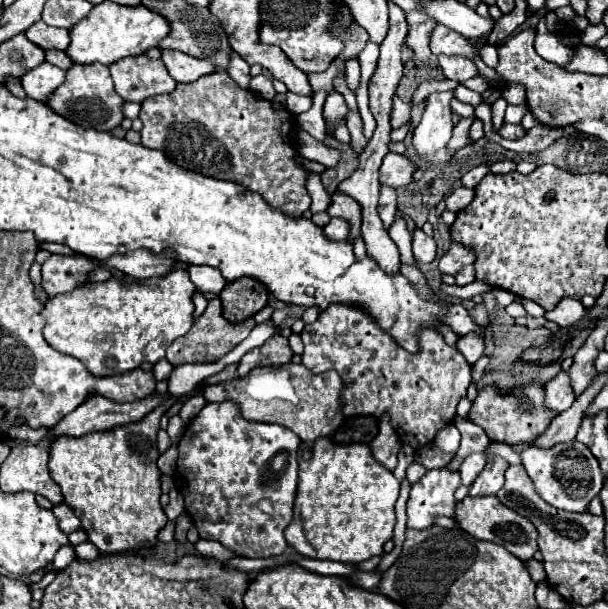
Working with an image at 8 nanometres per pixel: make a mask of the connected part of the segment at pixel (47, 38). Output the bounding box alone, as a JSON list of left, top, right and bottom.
[25,20,69,50]

